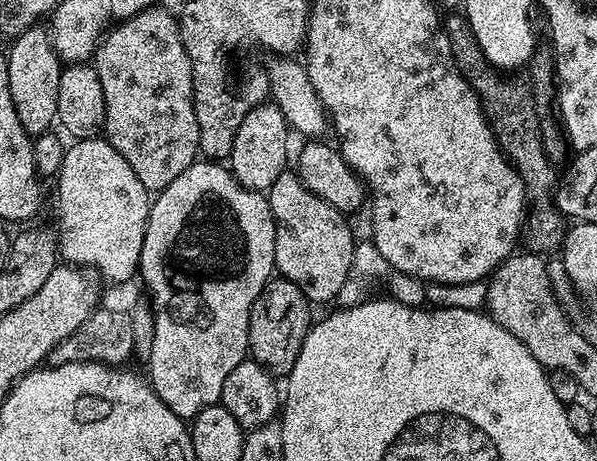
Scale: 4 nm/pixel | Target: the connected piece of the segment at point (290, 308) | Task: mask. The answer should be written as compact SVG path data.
M281 276L271 277L252 304L249 357L275 376L289 375L312 325L310 310L312 303L304 296L304 292L300 292L300 288L296 288L296 284L292 284L292 280Z

